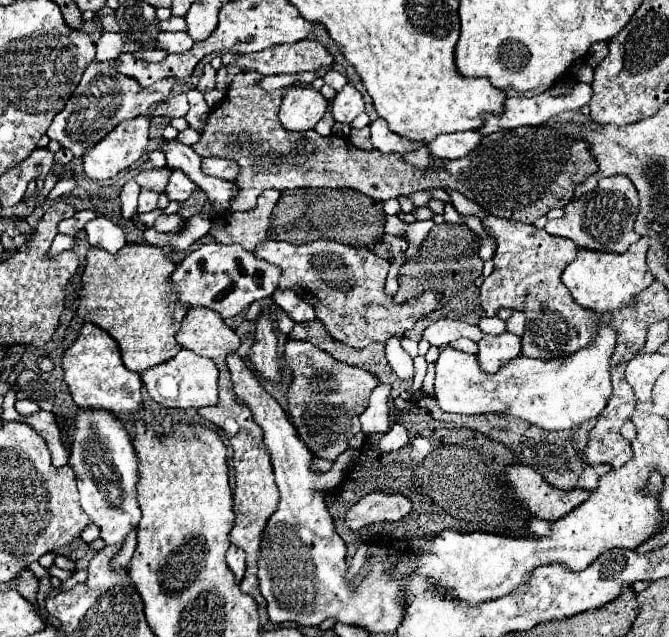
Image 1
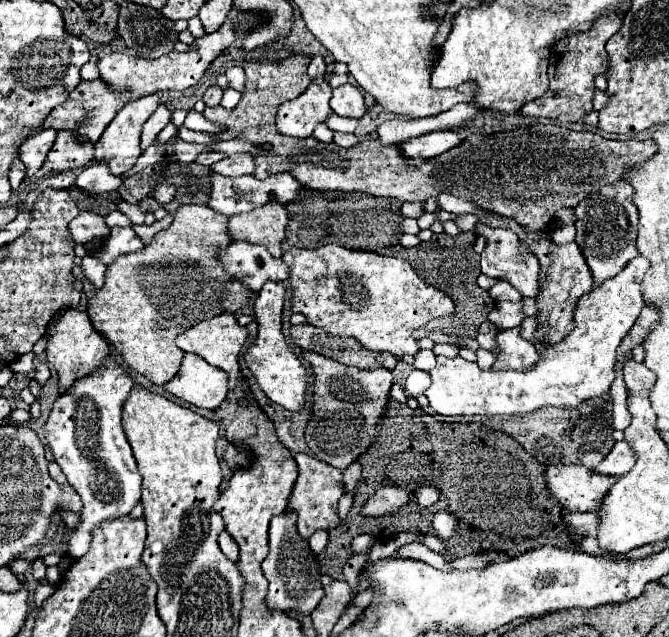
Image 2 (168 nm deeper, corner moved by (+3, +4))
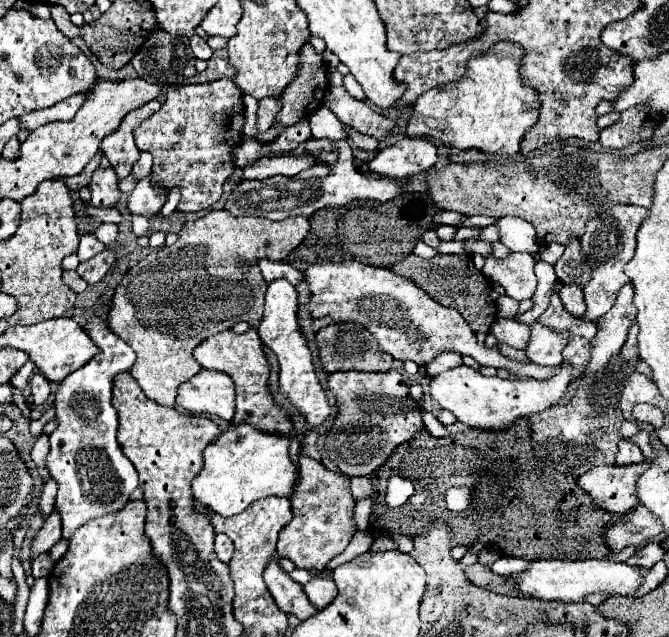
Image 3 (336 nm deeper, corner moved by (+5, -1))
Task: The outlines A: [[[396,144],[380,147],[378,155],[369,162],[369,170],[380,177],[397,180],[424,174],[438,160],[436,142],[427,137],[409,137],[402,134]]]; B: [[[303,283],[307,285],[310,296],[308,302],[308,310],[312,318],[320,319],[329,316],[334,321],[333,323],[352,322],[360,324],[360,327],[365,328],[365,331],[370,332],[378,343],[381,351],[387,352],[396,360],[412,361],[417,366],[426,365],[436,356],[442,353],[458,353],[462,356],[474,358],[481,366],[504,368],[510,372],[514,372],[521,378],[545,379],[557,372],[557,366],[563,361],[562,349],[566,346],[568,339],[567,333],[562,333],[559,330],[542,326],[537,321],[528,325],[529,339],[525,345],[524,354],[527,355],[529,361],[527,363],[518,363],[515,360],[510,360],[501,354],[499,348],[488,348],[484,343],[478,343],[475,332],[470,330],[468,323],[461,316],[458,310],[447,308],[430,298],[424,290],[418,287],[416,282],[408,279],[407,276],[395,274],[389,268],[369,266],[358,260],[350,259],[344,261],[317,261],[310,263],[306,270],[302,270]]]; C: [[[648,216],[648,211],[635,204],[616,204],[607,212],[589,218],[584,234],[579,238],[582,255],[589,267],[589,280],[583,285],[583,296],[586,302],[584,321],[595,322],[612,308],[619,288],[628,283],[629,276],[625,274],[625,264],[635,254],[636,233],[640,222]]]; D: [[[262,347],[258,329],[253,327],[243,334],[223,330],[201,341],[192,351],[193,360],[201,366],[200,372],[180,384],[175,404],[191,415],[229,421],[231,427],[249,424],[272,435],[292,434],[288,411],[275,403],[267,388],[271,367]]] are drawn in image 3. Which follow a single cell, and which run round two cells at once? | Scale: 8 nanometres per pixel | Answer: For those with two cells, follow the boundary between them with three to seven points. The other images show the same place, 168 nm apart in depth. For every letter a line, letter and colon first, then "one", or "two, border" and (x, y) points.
A: one
B: two, border (529, 361), (540, 365), (556, 367)
C: one
D: two, border (201, 369), (223, 371), (232, 380), (235, 402), (234, 413), (229, 421)

